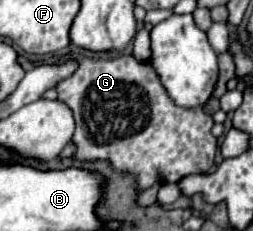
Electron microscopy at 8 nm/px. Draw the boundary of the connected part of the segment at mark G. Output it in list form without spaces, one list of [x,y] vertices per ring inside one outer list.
[[[68,53],[60,57],[60,63],[68,59],[76,59],[78,69],[54,89],[58,93],[58,101],[72,109],[76,121],[76,131],[72,135],[72,143],[76,145],[72,157],[76,161],[108,161],[114,171],[130,173],[136,179],[140,191],[150,189],[158,181],[178,183],[186,175],[206,173],[214,165],[218,143],[210,133],[214,125],[212,115],[208,115],[202,105],[190,109],[178,107],[168,97],[158,73],[150,63],[140,63],[132,55],[120,55],[116,59],[90,59],[80,53]]]

